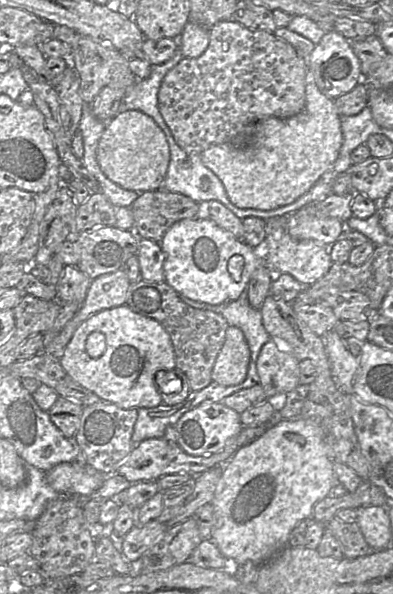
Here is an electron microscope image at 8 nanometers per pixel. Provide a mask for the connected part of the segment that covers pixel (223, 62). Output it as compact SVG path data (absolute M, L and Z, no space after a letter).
M233 18L216 23L209 29L210 40L206 51L196 58L183 58L175 67L164 76L158 91L158 108L166 125L177 145L186 153L201 154L212 145L229 143L235 146L246 146L253 135L254 125L265 117L288 118L300 113L305 106L305 76L307 70L307 59L301 57L296 49L288 42L278 39L273 33L265 30L253 30Z

